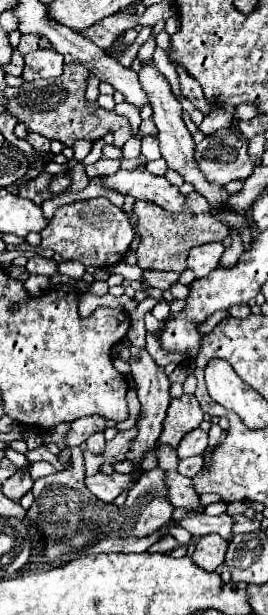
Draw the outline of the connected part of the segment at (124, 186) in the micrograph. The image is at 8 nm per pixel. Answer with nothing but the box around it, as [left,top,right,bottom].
[103,170,185,212]

